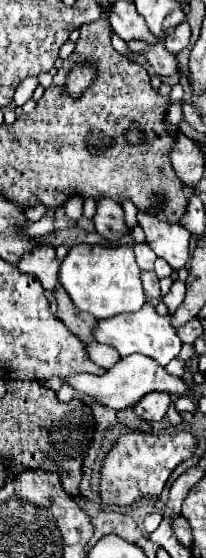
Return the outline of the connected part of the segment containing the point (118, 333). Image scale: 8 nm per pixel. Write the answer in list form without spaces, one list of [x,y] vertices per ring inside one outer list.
[[[148,301],[142,305],[140,311],[122,313],[122,315],[98,321],[94,337],[98,339],[98,343],[112,345],[120,353],[120,357],[128,357],[132,353],[142,353],[142,355],[158,361],[162,367],[166,367],[174,357],[178,357],[178,353],[182,349],[182,341],[178,339],[174,327],[170,323],[170,315],[160,317],[154,311],[154,305],[148,303]]]

